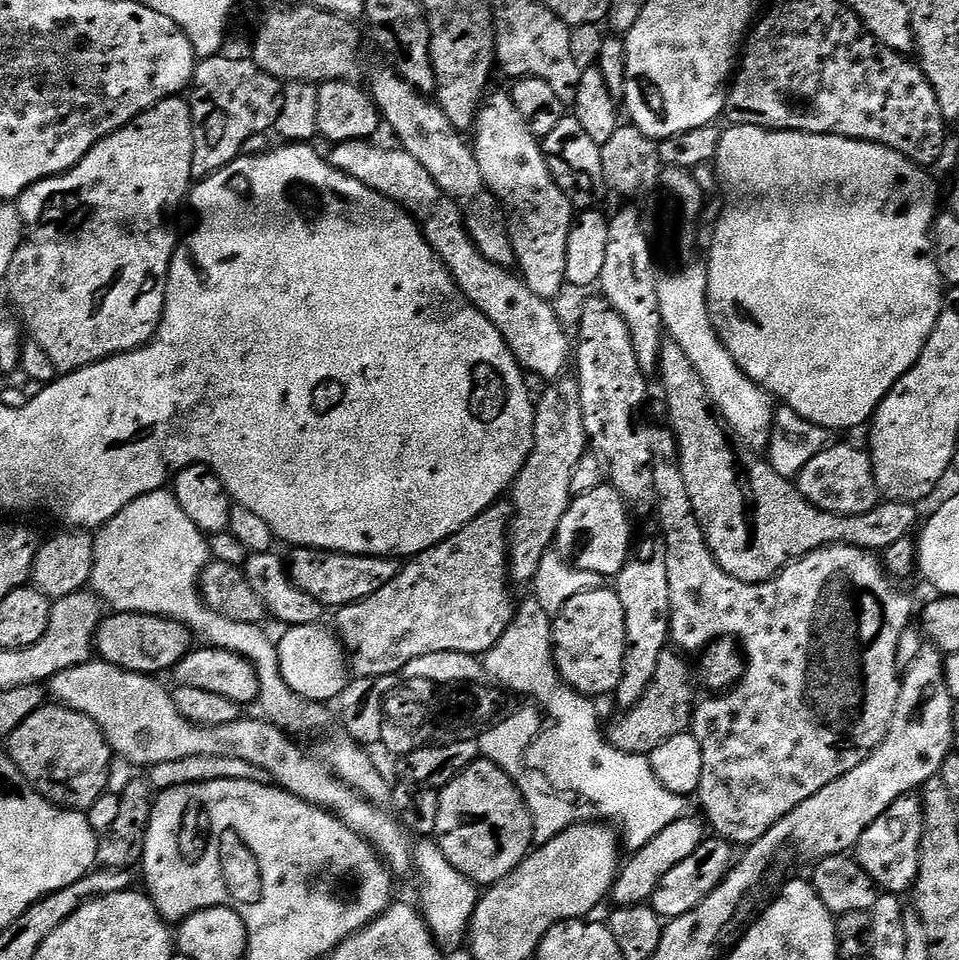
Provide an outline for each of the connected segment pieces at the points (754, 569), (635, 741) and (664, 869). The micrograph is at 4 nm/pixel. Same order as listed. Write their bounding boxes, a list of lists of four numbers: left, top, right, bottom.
[[659,339,917,584],[606,650,694,756],[610,814,706,908]]

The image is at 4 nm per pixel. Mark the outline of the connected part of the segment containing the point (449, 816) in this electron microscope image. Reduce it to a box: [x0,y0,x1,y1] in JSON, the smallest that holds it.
[434,758,536,886]

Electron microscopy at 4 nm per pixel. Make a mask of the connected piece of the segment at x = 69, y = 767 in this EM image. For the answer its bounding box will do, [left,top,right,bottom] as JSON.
[6,702,114,810]

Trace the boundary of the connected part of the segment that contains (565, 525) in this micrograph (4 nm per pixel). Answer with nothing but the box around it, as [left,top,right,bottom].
[554,482,634,578]

